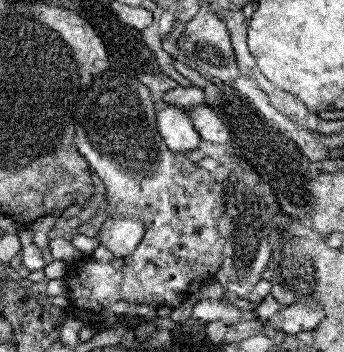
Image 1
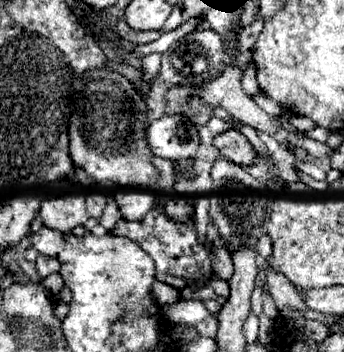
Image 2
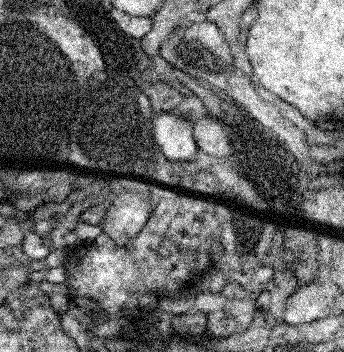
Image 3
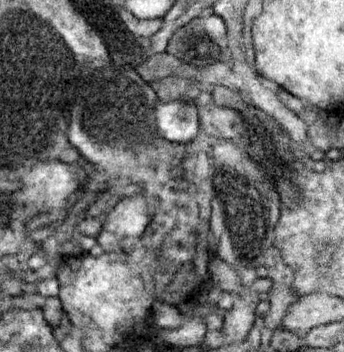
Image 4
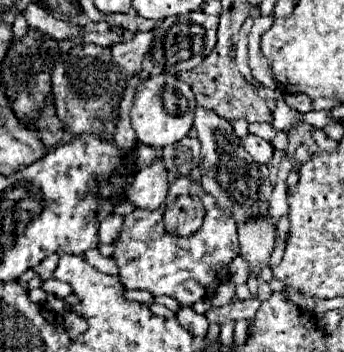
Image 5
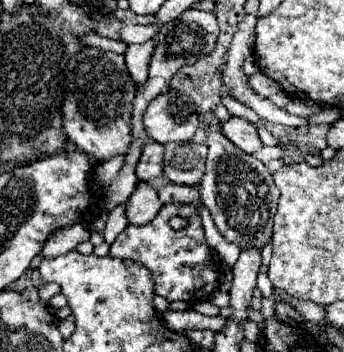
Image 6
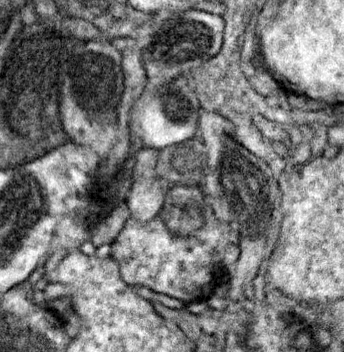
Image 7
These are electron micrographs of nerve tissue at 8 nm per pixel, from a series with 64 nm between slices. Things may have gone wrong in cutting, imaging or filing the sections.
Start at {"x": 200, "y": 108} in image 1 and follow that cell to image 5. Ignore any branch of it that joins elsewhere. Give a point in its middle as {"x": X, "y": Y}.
{"x": 262, "y": 152}

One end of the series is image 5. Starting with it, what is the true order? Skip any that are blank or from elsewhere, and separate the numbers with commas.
5, 7, 6, 2, 4, 3, 1

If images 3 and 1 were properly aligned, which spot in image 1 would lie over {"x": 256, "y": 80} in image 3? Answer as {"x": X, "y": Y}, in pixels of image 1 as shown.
{"x": 257, "y": 71}

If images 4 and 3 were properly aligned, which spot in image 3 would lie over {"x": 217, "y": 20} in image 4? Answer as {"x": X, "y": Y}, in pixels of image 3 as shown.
{"x": 210, "y": 26}

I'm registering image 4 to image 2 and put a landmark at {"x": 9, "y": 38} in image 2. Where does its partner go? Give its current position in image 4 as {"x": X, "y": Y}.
{"x": 8, "y": 22}

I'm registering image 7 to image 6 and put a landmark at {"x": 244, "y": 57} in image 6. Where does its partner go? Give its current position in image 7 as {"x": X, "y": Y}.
{"x": 248, "y": 58}

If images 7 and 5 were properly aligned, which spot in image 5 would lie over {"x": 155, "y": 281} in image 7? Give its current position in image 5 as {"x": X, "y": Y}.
{"x": 157, "y": 284}

